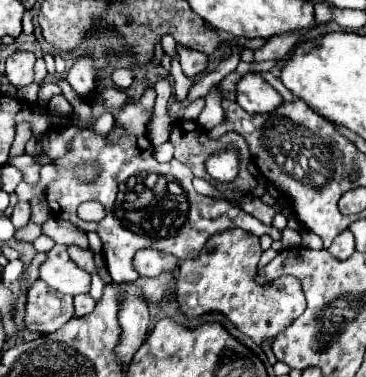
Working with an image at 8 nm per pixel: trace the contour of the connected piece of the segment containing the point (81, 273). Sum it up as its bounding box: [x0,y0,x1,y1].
[40,245,90,295]

